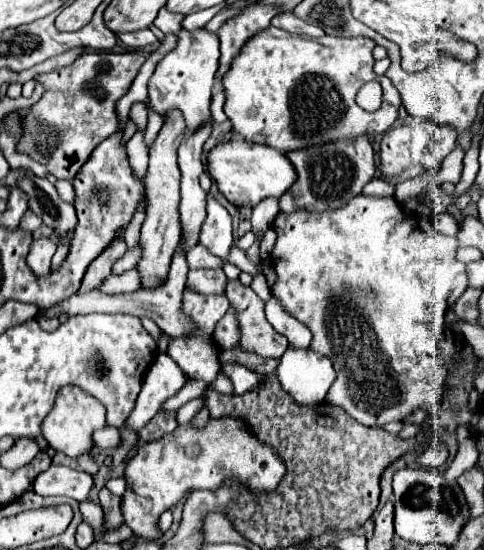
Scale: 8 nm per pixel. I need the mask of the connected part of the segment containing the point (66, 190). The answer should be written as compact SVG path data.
M56 181L56 189L58 189L58 195L64 201L74 203L74 187L72 187L72 181Z

